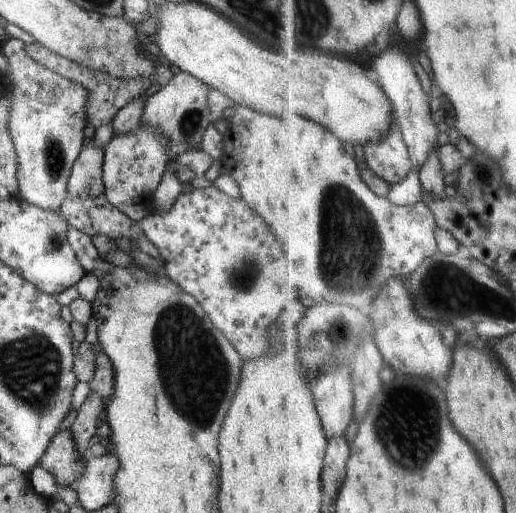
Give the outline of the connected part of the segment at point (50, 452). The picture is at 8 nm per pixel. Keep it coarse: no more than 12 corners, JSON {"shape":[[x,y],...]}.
{"shape":[[70,428],[54,435],[39,466],[74,486],[86,464]]}

